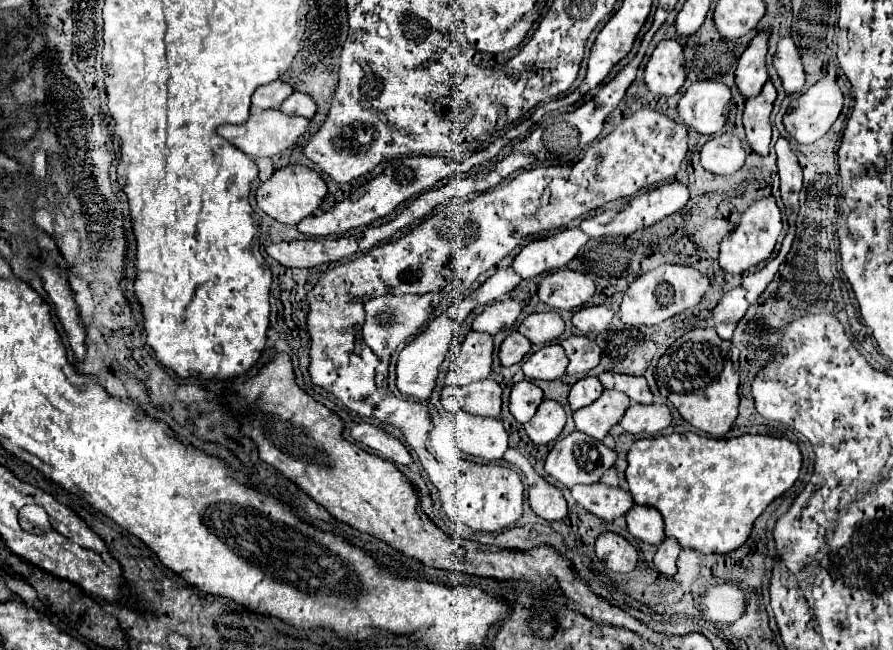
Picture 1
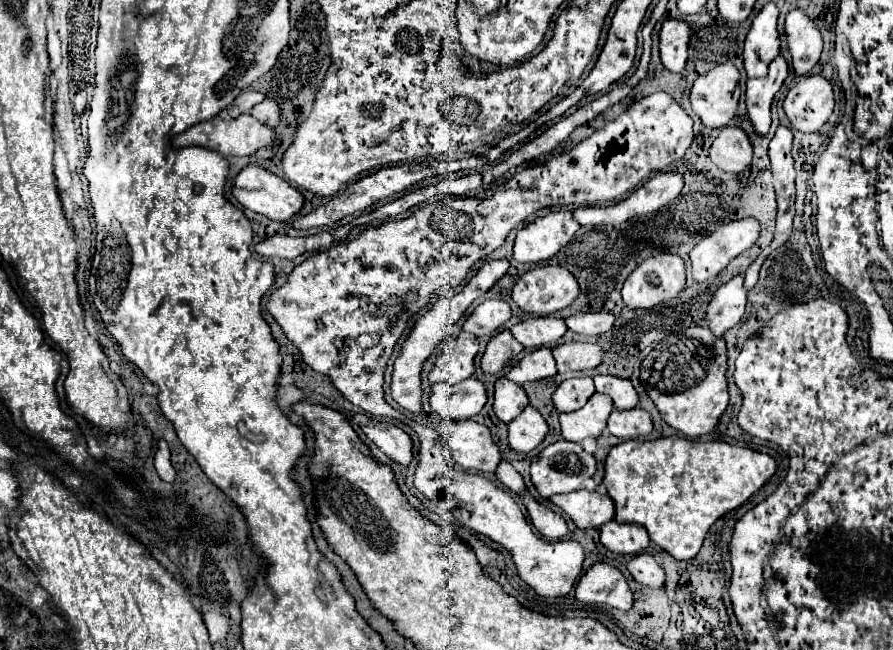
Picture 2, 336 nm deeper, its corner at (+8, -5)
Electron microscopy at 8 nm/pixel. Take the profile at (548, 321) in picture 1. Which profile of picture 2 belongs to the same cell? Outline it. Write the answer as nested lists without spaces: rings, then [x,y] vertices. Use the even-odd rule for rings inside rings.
[[[530,317],[530,319],[514,325],[510,331],[526,349],[538,349],[544,345],[554,345],[566,333],[566,329],[568,327],[562,319]]]

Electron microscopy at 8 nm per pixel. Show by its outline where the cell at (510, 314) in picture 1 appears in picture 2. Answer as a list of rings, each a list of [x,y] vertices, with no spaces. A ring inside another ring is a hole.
[[[486,299],[480,305],[476,305],[472,315],[464,321],[464,331],[474,333],[476,337],[490,335],[498,331],[508,319],[510,305],[504,299]]]

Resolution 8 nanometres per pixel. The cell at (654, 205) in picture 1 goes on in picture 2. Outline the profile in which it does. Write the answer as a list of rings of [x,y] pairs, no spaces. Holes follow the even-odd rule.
[[[660,173],[658,177],[646,181],[638,191],[634,191],[628,199],[610,205],[610,207],[582,207],[574,211],[574,219],[586,227],[586,225],[620,225],[626,223],[632,217],[648,215],[658,211],[660,207],[668,205],[672,199],[680,195],[684,187],[684,179],[680,173]]]

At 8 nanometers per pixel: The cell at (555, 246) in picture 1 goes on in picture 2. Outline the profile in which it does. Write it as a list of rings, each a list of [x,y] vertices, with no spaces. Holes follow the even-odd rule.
[[[556,211],[548,213],[546,217],[540,217],[532,223],[528,223],[524,229],[518,231],[516,243],[514,243],[514,259],[520,263],[540,263],[550,257],[554,257],[580,229],[580,225],[572,219],[572,211]]]

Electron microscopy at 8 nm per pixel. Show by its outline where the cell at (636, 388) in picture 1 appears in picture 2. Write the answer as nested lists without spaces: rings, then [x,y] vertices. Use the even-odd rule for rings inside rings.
[[[596,375],[594,385],[598,393],[612,397],[616,409],[634,409],[638,405],[638,393],[632,387],[630,379],[622,379],[614,375]]]

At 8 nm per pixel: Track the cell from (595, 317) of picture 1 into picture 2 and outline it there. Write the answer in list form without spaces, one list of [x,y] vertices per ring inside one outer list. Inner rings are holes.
[[[600,311],[600,313],[578,313],[566,319],[568,329],[578,335],[602,335],[614,325],[614,315]]]

